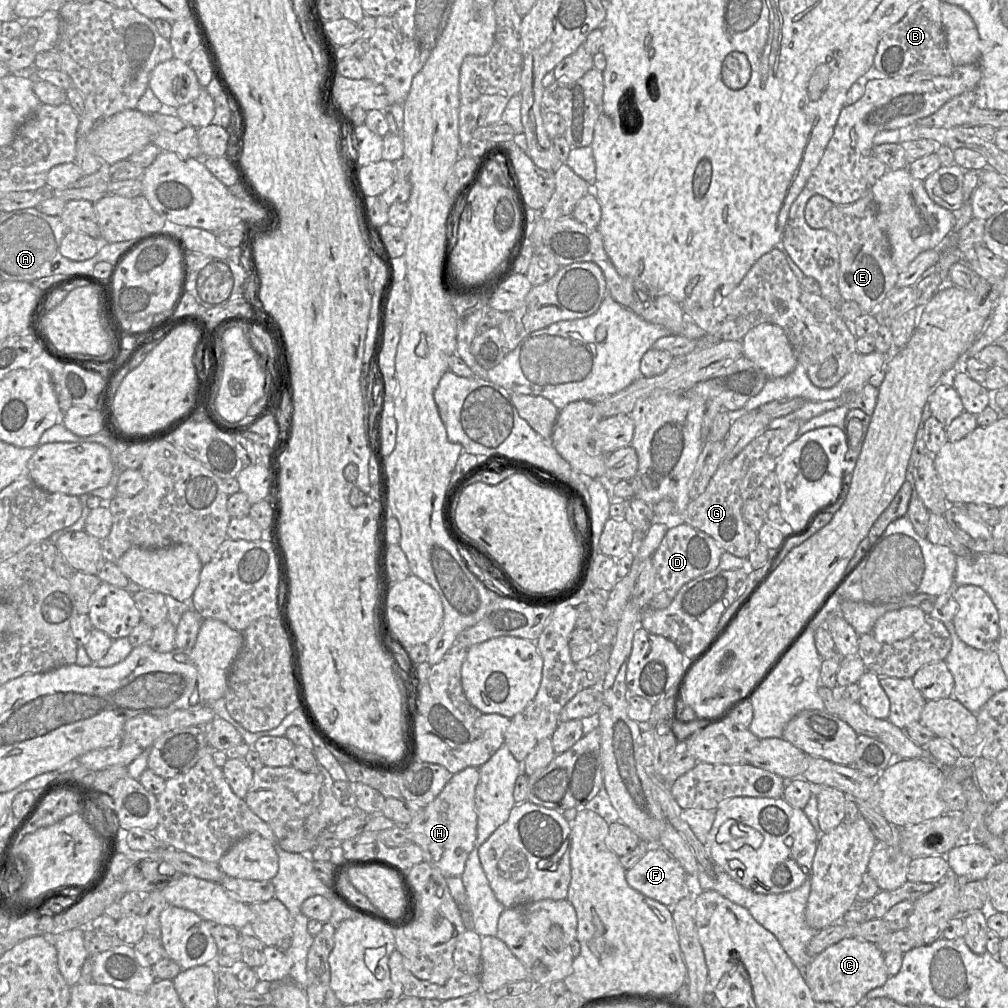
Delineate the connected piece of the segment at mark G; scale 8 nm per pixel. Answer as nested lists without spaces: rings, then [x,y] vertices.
[[[792,422],[785,428],[766,429],[734,458],[720,464],[705,491],[689,502],[683,513],[684,523],[710,535],[726,552],[740,558],[748,557],[759,541],[757,532],[743,519],[742,507],[767,475],[775,470],[777,459],[784,449],[799,438],[801,423]]]

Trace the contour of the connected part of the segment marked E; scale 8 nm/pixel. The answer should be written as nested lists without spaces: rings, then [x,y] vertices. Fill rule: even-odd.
[[[869,190],[857,201],[837,205],[822,195],[812,196],[805,207],[806,222],[812,228],[833,232],[839,244],[838,287],[844,300],[855,301],[863,313],[872,313],[895,286],[898,270],[891,259],[890,244],[877,220],[877,205]]]

